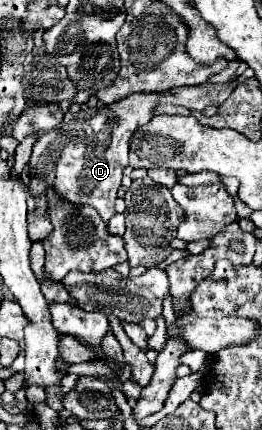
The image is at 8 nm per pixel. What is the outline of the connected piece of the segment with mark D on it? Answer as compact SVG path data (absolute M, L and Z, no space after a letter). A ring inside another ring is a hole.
M135 92L111 106L103 108L83 108L79 112L67 112L61 126L51 130L49 134L41 136L35 142L33 154L29 160L29 188L35 196L37 208L33 216L29 216L29 238L31 242L43 240L49 230L53 230L51 222L39 222L39 216L47 216L47 206L43 202L45 186L57 186L61 198L71 200L77 206L91 204L97 208L101 218L109 222L115 214L115 198L121 186L123 168L129 166L127 152L129 152L129 138L137 130L153 118L155 108L159 106L159 98L163 92Z

